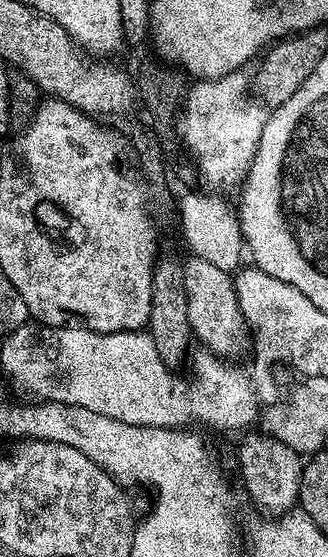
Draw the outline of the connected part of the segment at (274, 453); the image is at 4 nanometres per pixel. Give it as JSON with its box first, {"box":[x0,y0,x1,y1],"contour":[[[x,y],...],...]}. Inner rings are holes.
{"box":[236,433,301,516],"contour":[[[266,433],[247,434],[243,435],[245,438],[236,450],[236,462],[240,465],[244,490],[264,516],[283,516],[297,505],[300,496],[301,455]]]}

